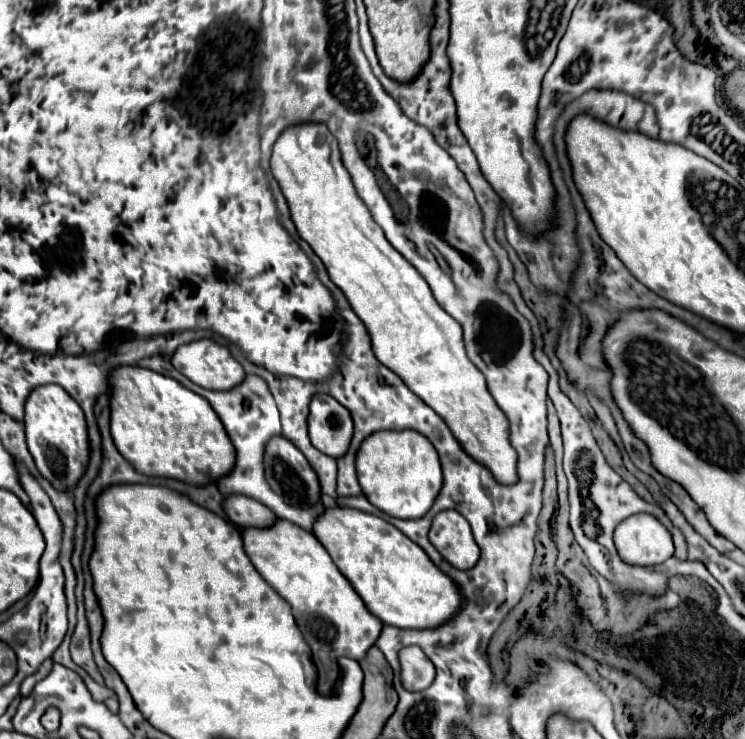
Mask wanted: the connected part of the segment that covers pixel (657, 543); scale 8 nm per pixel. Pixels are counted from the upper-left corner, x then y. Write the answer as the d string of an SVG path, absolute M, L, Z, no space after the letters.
M646 513L624 519L614 531L614 543L620 557L630 565L656 565L674 555L670 531Z

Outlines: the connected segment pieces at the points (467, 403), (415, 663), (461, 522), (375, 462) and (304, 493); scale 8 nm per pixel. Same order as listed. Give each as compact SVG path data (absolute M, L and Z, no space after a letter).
M322 123L292 125L274 143L270 167L278 179L282 193L290 205L292 221L300 237L312 247L328 269L332 283L336 283L346 295L354 313L362 319L370 333L376 359L392 369L410 391L414 391L424 403L428 403L452 429L454 437L464 445L476 461L486 465L496 481L516 481L516 451L508 443L508 419L496 405L486 389L484 375L466 359L462 329L434 299L424 277L388 243L380 225L370 217L366 205L354 191L348 171L340 161L338 143Z
M420 647L402 649L400 663L402 663L402 685L408 691L424 691L426 687L432 685L436 669Z
M442 511L432 523L430 541L458 569L470 569L478 557L480 549L470 533L470 523L458 511Z
M406 429L372 433L358 451L356 471L366 499L374 507L398 519L424 517L442 489L442 471L436 449L418 431Z
M284 437L270 439L270 443L266 445L266 453L264 453L264 467L266 467L266 479L272 487L272 491L278 493L288 505L314 507L320 501L322 491L320 491L320 483L318 483L314 469L310 467L306 457L288 439L284 439Z

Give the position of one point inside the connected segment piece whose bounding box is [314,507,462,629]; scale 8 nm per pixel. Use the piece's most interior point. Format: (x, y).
(395, 578)

